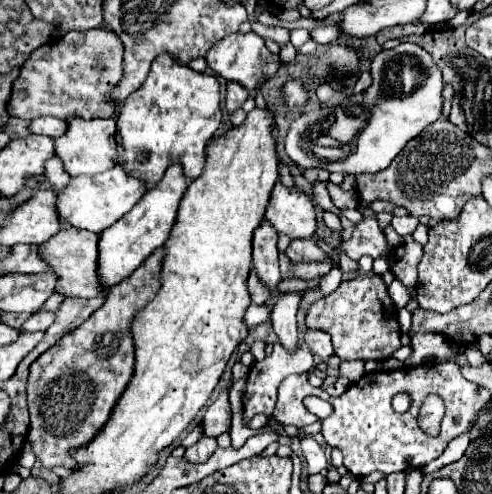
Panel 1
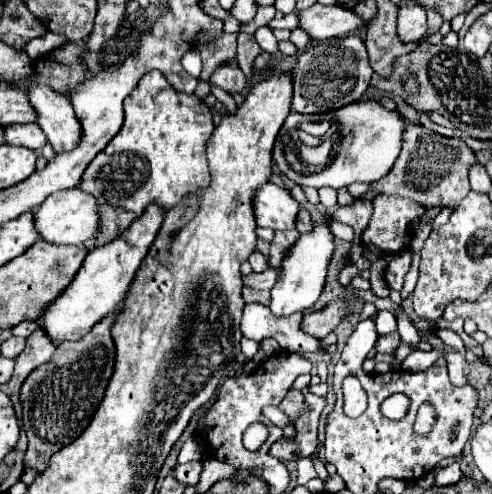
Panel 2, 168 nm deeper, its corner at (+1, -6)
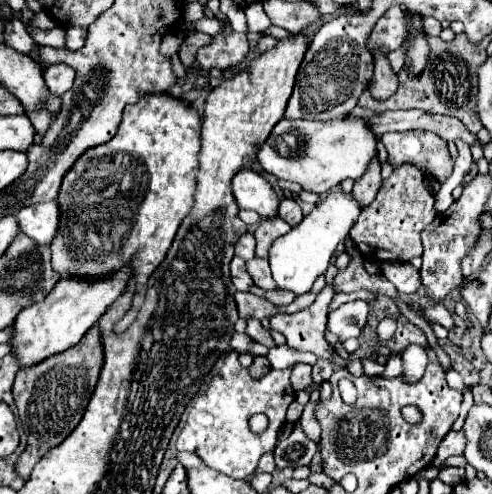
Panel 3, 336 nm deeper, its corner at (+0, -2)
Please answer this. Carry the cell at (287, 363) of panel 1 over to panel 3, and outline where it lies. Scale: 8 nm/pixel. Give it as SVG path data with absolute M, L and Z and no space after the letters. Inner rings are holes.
M231 350L225 356L223 366L211 378L207 390L195 398L187 422L177 438L177 450L189 450L207 466L233 478L249 478L255 472L259 458L275 448L277 432L285 424L285 412L295 400L295 394L289 382L291 368L271 370L265 378L253 380L249 370L239 364L237 356L239 352ZM259 412L269 418L269 426L265 432L255 434L249 428L249 418Z

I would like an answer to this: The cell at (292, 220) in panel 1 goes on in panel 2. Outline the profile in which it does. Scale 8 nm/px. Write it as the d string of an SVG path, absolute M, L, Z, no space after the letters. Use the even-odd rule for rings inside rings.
M268 182L258 190L258 198L254 198L254 214L258 226L272 230L294 230L298 218L300 204L292 198L292 194Z

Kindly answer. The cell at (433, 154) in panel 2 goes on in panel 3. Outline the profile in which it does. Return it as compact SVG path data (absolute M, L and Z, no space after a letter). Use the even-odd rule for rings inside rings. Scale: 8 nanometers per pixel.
M387 132L381 136L381 140L389 152L389 162L393 168L401 166L403 162L411 162L439 182L453 172L453 160L447 150L447 142L433 132Z

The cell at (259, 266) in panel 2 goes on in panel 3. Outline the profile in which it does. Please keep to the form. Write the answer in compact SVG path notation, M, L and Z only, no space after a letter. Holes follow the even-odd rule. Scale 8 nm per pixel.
M253 258L247 262L247 272L249 276L253 278L255 286L263 288L263 290L275 290L275 282L271 278L271 272L269 272L269 266L267 266L267 260L259 260L259 258Z

